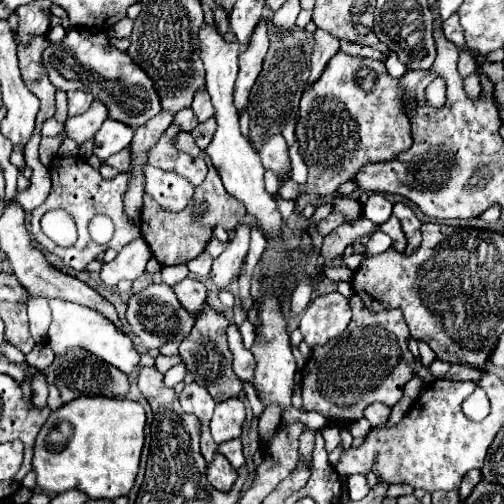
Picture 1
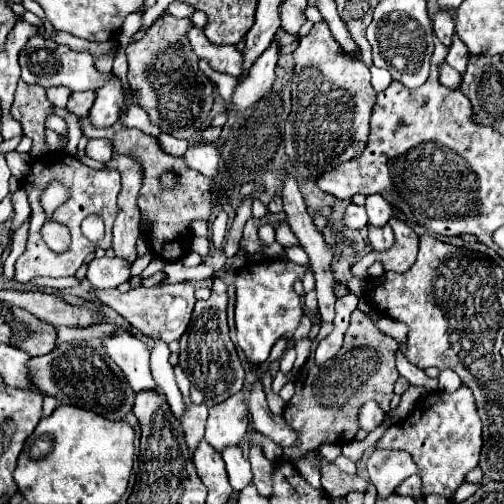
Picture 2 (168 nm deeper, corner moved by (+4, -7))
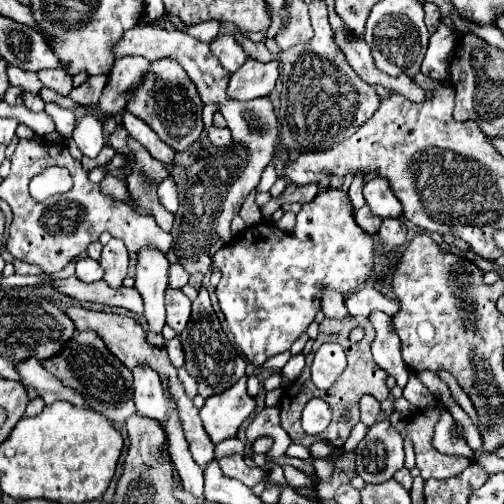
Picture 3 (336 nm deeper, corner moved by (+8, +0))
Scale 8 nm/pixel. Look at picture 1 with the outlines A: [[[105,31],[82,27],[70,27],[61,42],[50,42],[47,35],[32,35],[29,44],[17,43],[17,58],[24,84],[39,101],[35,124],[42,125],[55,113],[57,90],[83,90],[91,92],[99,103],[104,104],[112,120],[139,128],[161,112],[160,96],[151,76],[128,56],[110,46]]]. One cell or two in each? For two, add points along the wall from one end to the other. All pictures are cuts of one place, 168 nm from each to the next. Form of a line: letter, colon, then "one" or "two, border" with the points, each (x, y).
A: two, border (51, 42), (43, 51), (41, 62), (49, 80), (57, 89)

